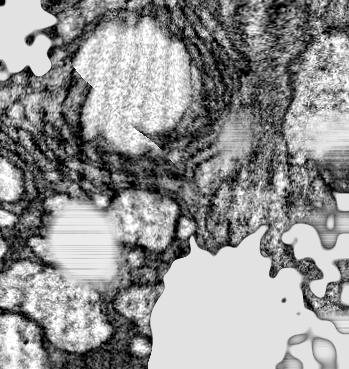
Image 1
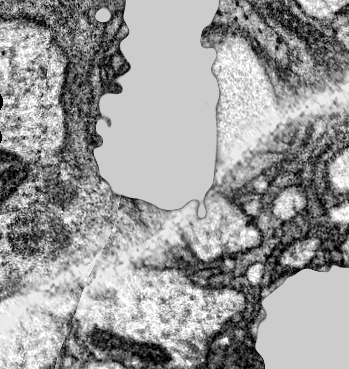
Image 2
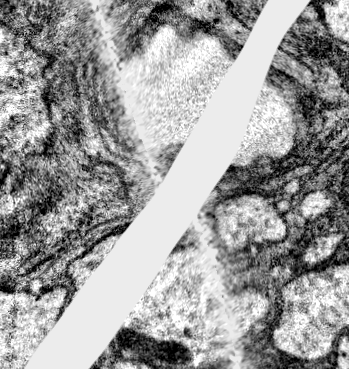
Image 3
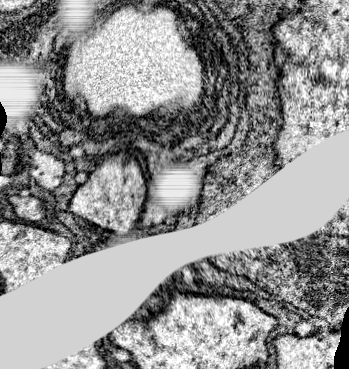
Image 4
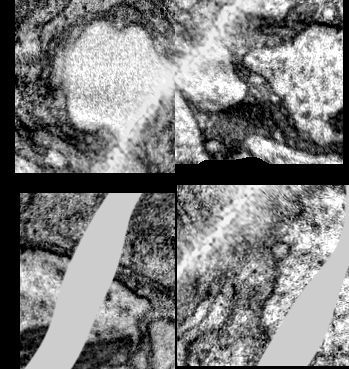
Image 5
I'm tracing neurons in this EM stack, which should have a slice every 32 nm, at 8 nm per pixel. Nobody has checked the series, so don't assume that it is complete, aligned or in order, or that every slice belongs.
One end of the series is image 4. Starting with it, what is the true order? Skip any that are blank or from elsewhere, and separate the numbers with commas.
4, 5, 3, 2, 1

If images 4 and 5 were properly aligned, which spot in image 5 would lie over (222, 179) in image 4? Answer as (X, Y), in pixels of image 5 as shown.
(202, 354)

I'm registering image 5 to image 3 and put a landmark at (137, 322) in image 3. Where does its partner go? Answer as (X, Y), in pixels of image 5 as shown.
(112, 327)

